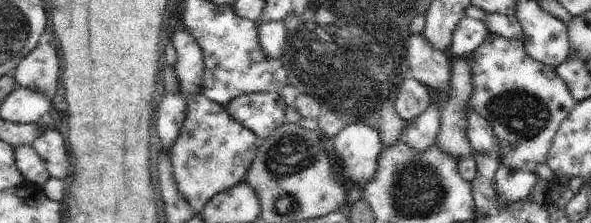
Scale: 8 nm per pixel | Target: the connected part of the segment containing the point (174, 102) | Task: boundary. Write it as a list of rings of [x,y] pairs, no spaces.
[[[170,93],[164,97],[158,109],[158,137],[166,153],[170,152],[170,147],[176,143],[176,137],[180,135],[182,123],[186,119],[186,100],[181,94]]]

